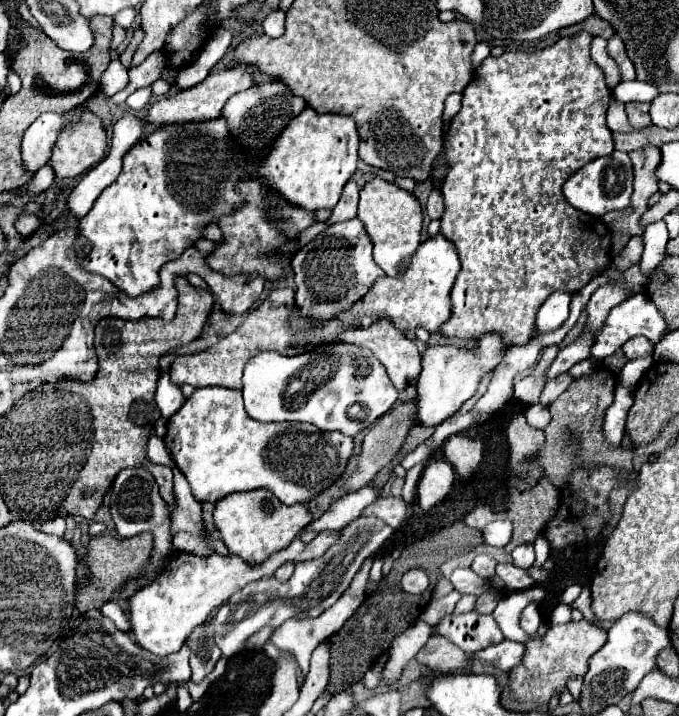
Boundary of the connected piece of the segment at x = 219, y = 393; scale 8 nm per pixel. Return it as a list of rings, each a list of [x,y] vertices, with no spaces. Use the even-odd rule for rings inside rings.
[[[224,387],[196,389],[192,397],[186,399],[186,403],[180,407],[180,411],[170,417],[164,441],[176,461],[176,467],[186,475],[186,479],[190,479],[192,493],[200,503],[216,503],[230,493],[260,487],[270,489],[286,505],[308,503],[342,477],[354,451],[352,437],[346,437],[338,431],[320,431],[308,423],[260,423],[250,419],[240,391]]]

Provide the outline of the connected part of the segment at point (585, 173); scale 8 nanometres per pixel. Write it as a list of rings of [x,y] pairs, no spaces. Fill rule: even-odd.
[[[614,151],[610,157],[600,157],[588,165],[584,165],[580,171],[576,171],[564,183],[564,197],[572,207],[580,209],[582,213],[602,217],[610,211],[620,211],[620,209],[626,209],[630,205],[632,181],[634,181],[632,161],[630,161],[628,153]]]

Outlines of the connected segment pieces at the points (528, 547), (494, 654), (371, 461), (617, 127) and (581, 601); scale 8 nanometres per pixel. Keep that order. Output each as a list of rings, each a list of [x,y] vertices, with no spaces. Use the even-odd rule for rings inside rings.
[[[524,543],[524,545],[518,545],[514,551],[512,551],[512,563],[516,567],[522,567],[522,569],[528,569],[534,565],[534,545],[532,543]]]
[[[506,639],[506,641],[500,641],[500,643],[492,645],[492,647],[486,647],[484,651],[478,651],[474,655],[474,659],[494,663],[502,671],[512,671],[522,661],[524,653],[526,653],[524,643],[516,643],[516,641]]]
[[[404,403],[404,405],[396,405],[388,415],[380,417],[374,427],[368,429],[366,437],[364,437],[364,445],[362,445],[362,455],[358,457],[358,469],[354,471],[354,475],[348,479],[346,483],[346,491],[358,491],[360,487],[364,487],[368,481],[372,481],[376,477],[378,471],[382,471],[384,467],[388,467],[394,459],[394,455],[400,451],[402,443],[406,441],[408,431],[412,429],[412,425],[416,423],[416,403]]]
[[[612,99],[610,103],[610,109],[608,109],[608,127],[612,131],[620,131],[620,133],[630,133],[632,127],[626,119],[626,111],[624,111],[624,105],[618,103],[616,99]]]
[[[584,587],[582,593],[570,603],[570,607],[572,607],[572,609],[580,609],[582,615],[584,615],[584,619],[592,621],[592,619],[594,619],[594,613],[592,613],[592,609],[590,609],[590,587]]]

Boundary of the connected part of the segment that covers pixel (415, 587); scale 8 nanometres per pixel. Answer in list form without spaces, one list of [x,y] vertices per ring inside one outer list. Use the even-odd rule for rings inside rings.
[[[408,569],[402,577],[402,589],[406,593],[422,593],[428,587],[428,575],[422,569]]]

